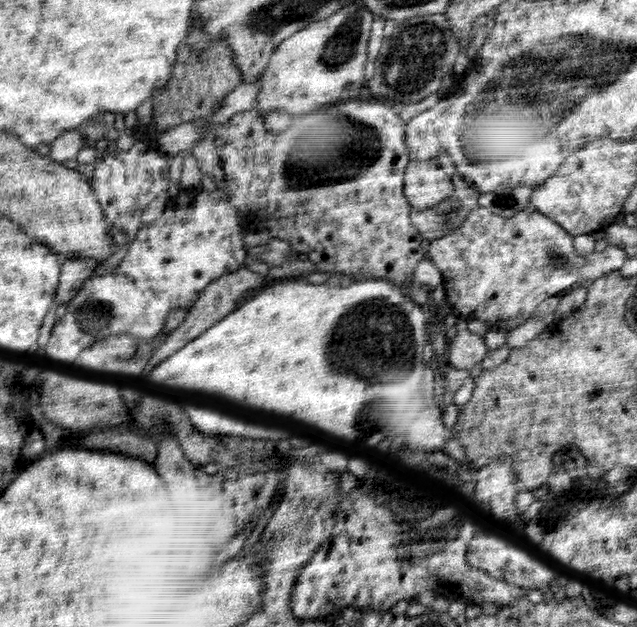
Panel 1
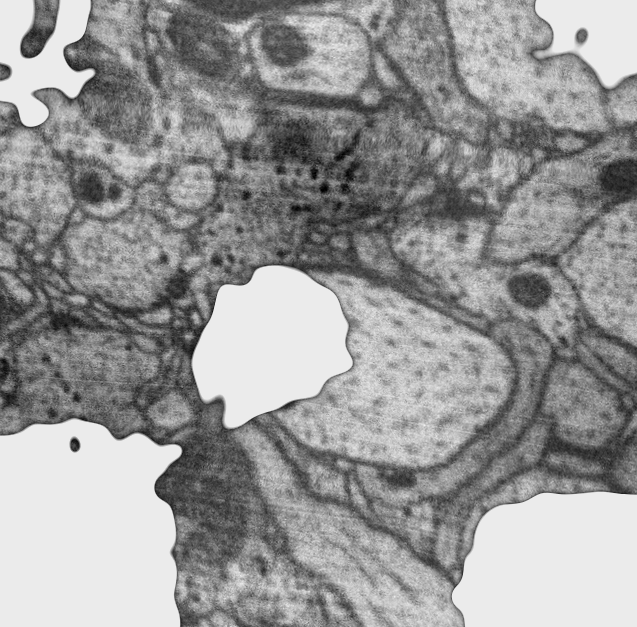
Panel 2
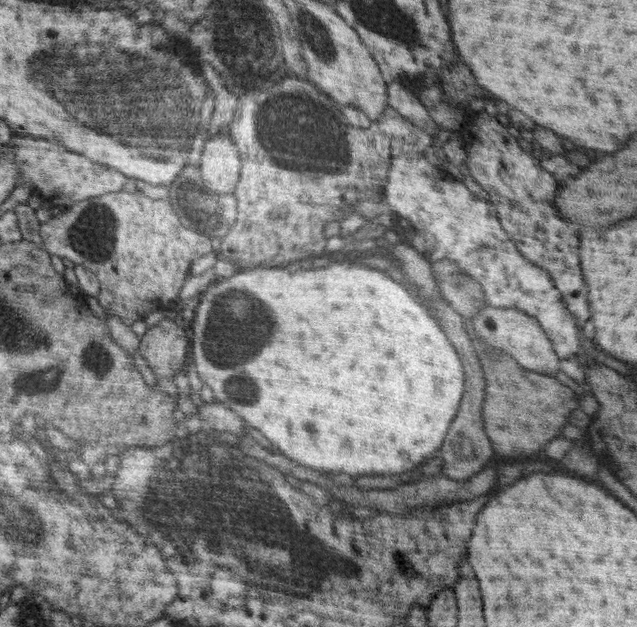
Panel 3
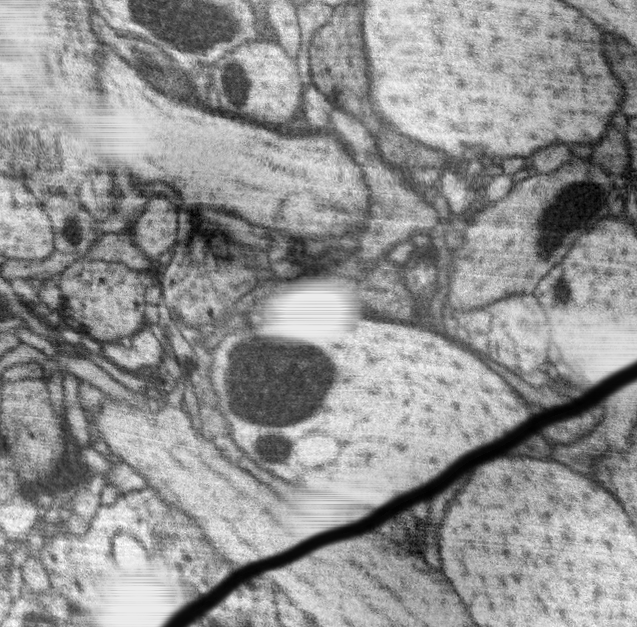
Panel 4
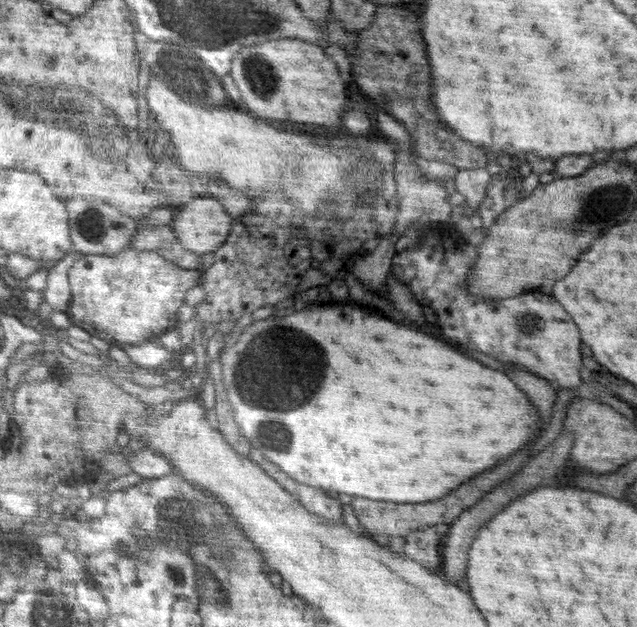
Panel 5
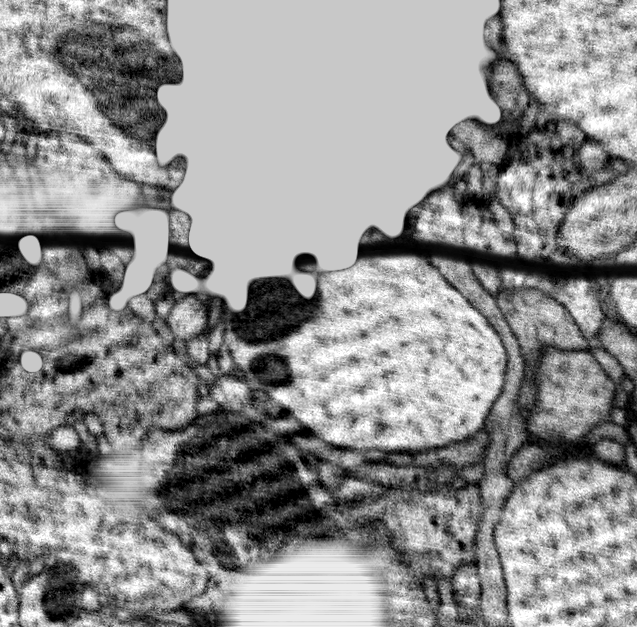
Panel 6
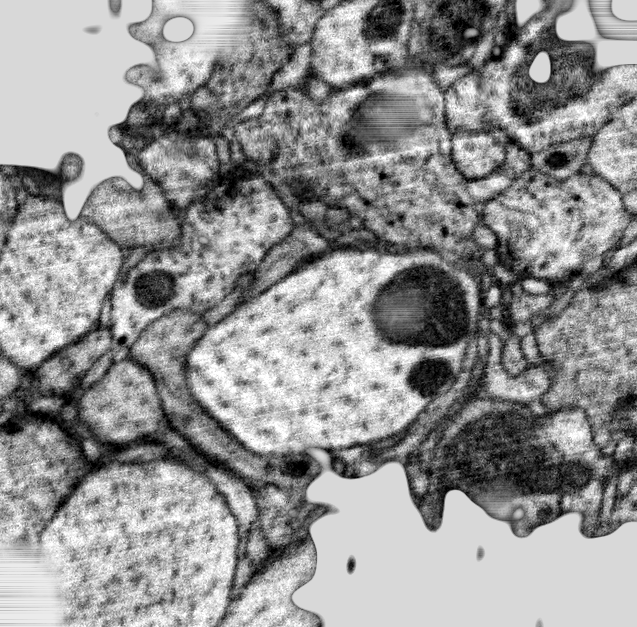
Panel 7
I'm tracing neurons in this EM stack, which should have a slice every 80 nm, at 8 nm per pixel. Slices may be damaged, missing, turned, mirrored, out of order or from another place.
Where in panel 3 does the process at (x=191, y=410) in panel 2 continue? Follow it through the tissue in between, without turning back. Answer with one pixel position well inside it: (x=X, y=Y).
(x=217, y=419)

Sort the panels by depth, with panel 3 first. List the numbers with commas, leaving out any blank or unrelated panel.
3, 6, 1, 7, 2, 5, 4

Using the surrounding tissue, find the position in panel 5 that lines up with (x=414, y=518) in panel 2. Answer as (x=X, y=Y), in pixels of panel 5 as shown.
(x=420, y=545)

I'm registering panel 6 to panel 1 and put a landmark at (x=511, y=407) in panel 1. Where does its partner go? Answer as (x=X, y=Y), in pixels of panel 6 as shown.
(x=140, y=372)

